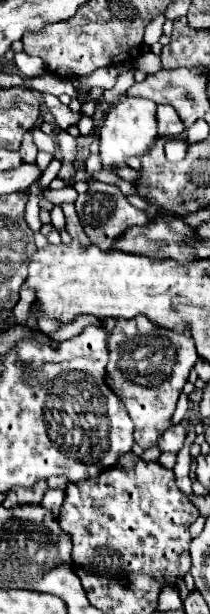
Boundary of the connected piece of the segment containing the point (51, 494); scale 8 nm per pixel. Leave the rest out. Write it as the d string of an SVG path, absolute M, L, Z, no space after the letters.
M47 490L47 494L43 496L43 502L41 506L49 512L53 512L53 516L59 516L59 508L61 508L61 502L63 502L63 496L65 492L63 490Z

